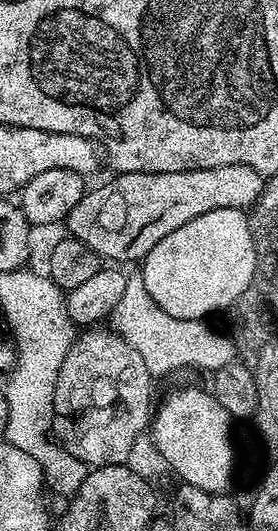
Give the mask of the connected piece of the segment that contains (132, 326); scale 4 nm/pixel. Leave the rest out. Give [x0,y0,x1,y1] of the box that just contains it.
[111,272,235,376]

